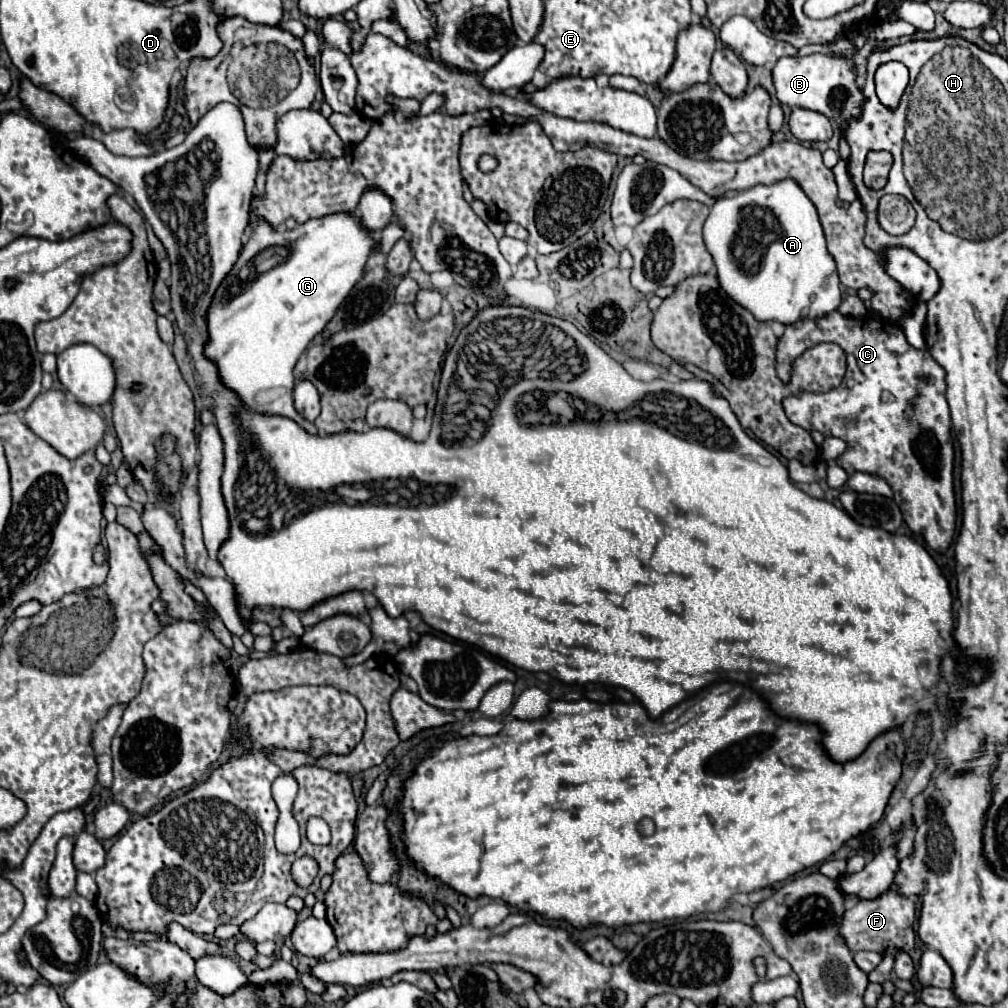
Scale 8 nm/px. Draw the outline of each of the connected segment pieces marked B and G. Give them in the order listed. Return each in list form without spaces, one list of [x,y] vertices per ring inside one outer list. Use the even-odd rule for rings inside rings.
[[[811,54],[803,58],[795,58],[795,56],[779,58],[779,62],[773,68],[773,82],[781,104],[787,104],[791,108],[797,106],[797,108],[821,112],[841,130],[839,158],[849,160],[851,150],[849,150],[849,142],[845,140],[845,126],[849,120],[861,118],[863,102],[865,102],[863,90],[857,84],[855,64],[847,56],[827,56],[827,54]]]
[[[339,212],[323,218],[313,218],[293,230],[277,230],[265,220],[259,220],[255,226],[251,226],[249,240],[243,246],[237,264],[215,292],[213,304],[207,314],[209,342],[205,346],[205,354],[217,362],[223,384],[235,390],[249,408],[261,410],[265,414],[287,416],[307,432],[315,434],[315,424],[305,420],[293,406],[293,370],[309,342],[335,316],[335,310],[339,310],[347,294],[353,290],[355,282],[363,278],[365,264],[369,256],[377,252],[377,248],[379,242],[373,238],[373,232],[361,224],[361,218],[355,212]],[[277,252],[279,260],[275,260],[269,270],[261,270],[257,266],[257,258],[261,254],[265,254],[265,258],[271,258]]]

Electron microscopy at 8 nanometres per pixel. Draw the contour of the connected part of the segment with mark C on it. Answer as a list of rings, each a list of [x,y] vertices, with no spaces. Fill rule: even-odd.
[[[837,310],[815,318],[815,320],[799,320],[795,324],[785,326],[783,336],[777,342],[777,374],[787,380],[791,372],[791,362],[801,356],[807,348],[819,342],[839,344],[847,354],[847,372],[841,388],[835,388],[825,394],[797,394],[783,400],[783,408],[787,418],[805,428],[807,432],[819,430],[823,436],[837,436],[847,442],[847,450],[837,458],[837,464],[847,472],[869,472],[877,474],[895,492],[895,502],[905,514],[903,520],[911,532],[919,534],[925,544],[943,554],[955,534],[957,520],[957,504],[955,504],[955,486],[953,486],[953,464],[955,464],[955,448],[951,438],[951,414],[945,400],[945,374],[943,368],[931,358],[927,350],[917,350],[907,344],[903,330],[897,322],[877,320],[877,318],[847,318]],[[889,390],[895,396],[895,402],[881,402],[881,392]]]

